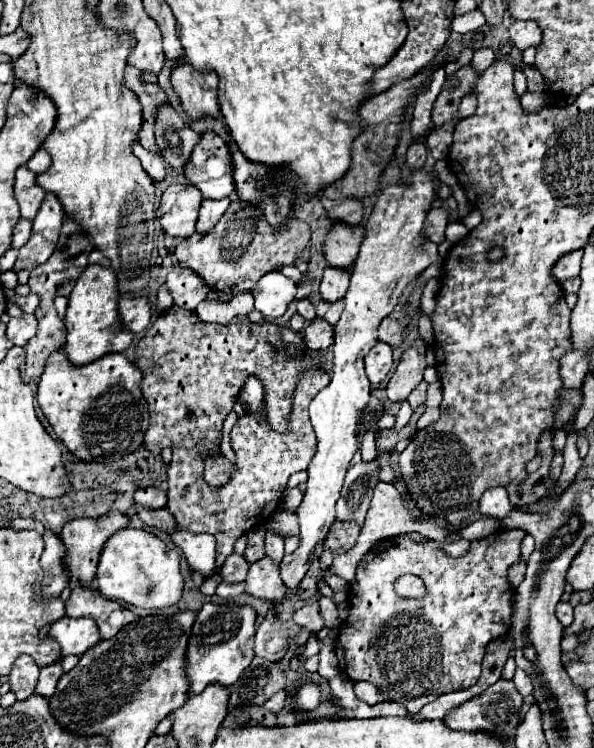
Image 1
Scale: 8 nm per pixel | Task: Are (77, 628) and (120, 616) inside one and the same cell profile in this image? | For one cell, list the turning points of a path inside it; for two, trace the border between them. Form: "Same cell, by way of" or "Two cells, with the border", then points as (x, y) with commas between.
Two cells, with the border (66, 616), (73, 618), (90, 617), (90, 619), (94, 619), (94, 621), (97, 623), (98, 629), (100, 630), (101, 640)

